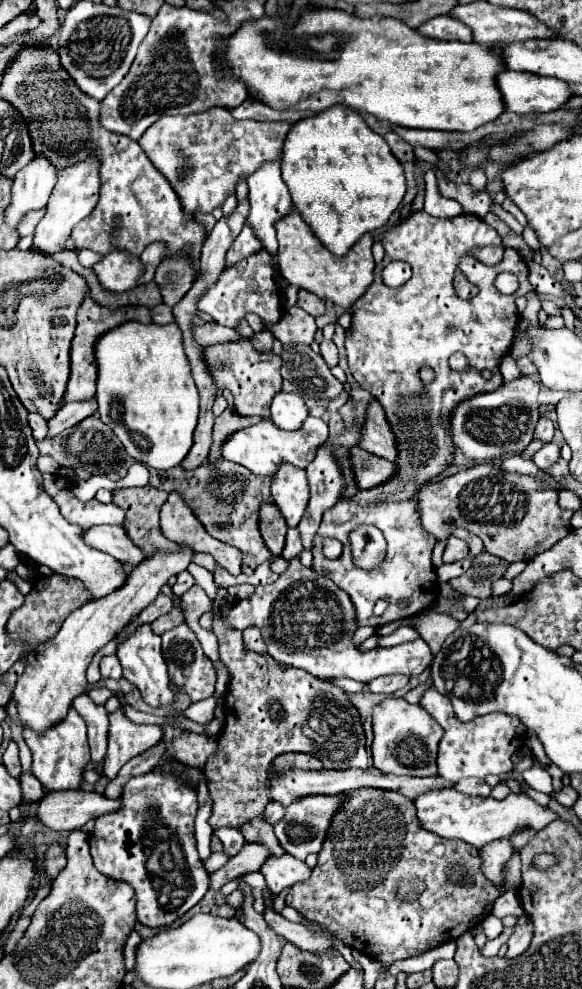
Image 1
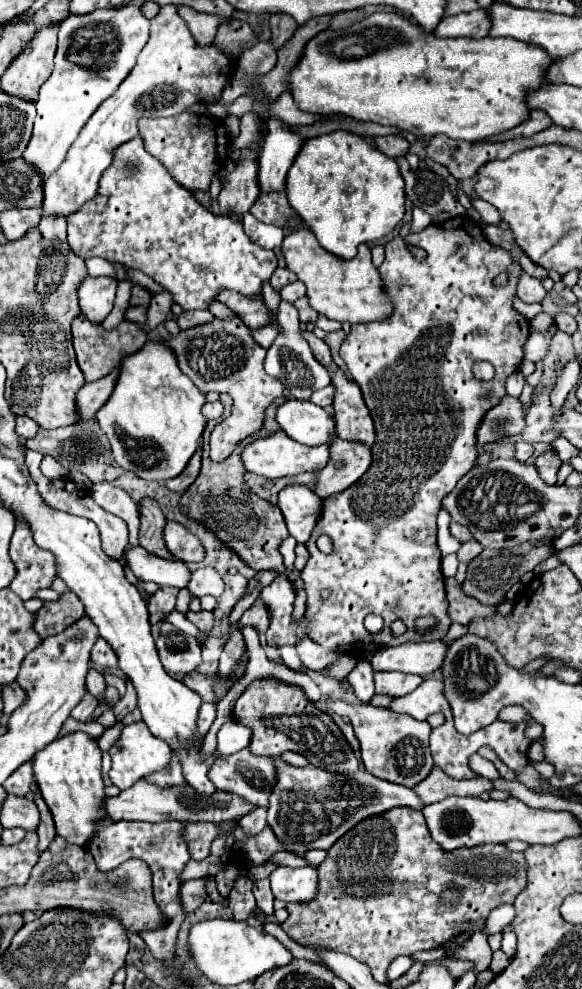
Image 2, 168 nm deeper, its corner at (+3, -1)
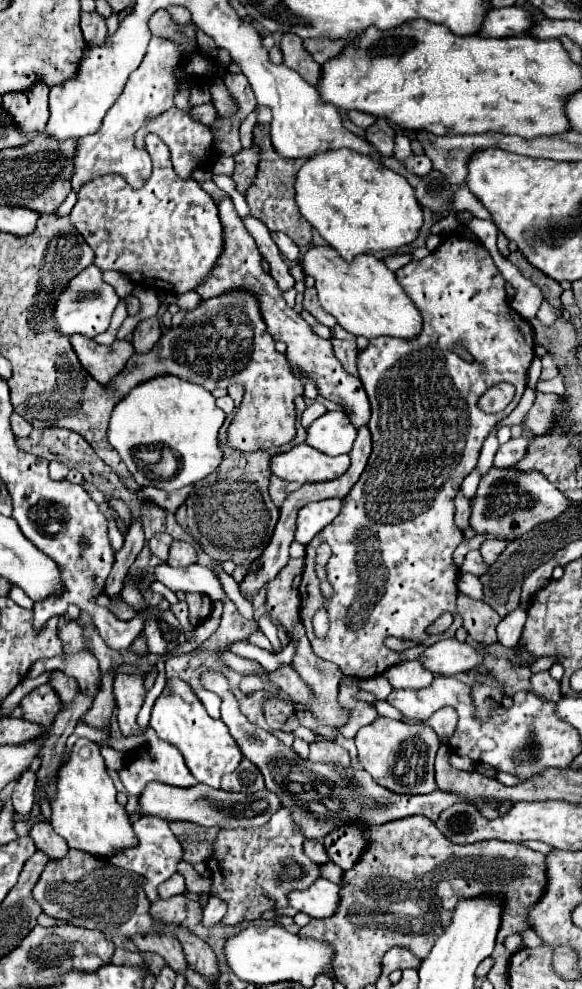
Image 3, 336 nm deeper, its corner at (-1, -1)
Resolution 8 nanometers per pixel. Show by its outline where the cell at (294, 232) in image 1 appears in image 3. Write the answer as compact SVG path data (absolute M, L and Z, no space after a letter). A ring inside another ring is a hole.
M310 245L302 259L304 273L316 279L320 307L336 317L338 325L354 335L366 339L378 335L392 335L412 339L422 329L422 317L404 289L398 285L396 275L374 255L358 255L352 263L344 261L330 245Z

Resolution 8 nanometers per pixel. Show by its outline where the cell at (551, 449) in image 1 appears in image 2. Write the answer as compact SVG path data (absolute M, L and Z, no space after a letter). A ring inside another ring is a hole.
M518 441L516 445L514 445L514 457L516 457L516 461L520 461L520 463L526 463L530 457L532 457L532 447L528 445L528 443L524 443L524 441Z

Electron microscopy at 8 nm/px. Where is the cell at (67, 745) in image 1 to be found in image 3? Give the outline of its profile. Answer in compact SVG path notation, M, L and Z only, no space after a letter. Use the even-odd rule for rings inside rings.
M78 739L68 755L68 761L58 769L56 793L52 799L52 827L62 835L68 847L90 855L108 857L134 843L134 831L126 809L116 801L116 787L108 775L100 747L90 739Z

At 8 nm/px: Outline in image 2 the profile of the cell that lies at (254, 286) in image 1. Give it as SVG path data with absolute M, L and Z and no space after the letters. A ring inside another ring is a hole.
M136 135L132 141L128 141L128 143L124 143L124 145L120 145L120 147L116 149L116 153L114 153L114 163L102 173L102 179L100 179L100 183L98 183L98 195L96 195L90 203L84 203L79 211L71 214L67 218L67 242L70 243L72 251L76 251L76 253L78 253L80 257L84 257L84 259L102 257L102 259L106 259L106 261L110 261L110 263L120 263L120 265L124 265L124 267L128 267L128 269L138 269L138 271L142 271L144 275L148 275L148 277L152 277L156 283L160 283L166 291L170 291L172 299L174 299L182 309L186 309L186 311L192 311L192 309L208 309L208 303L214 299L214 295L216 295L218 289L234 289L234 291L238 291L238 293L242 293L242 295L260 293L260 291L262 291L262 283L272 277L272 273L274 273L274 269L276 269L276 265L278 265L274 251L262 249L262 247L258 247L256 243L252 243L252 241L246 237L246 233L242 231L242 225L240 225L238 221L232 221L232 219L226 217L226 215L214 215L212 211L208 211L204 205L200 205L200 203L196 201L196 197L194 197L194 193L192 193L190 189L186 189L186 187L182 187L180 183L176 183L176 181L172 179L172 175L168 173L168 169L166 169L154 155L150 155L150 153L144 151L144 139L142 139L140 135ZM128 161L138 161L138 163L140 163L138 175L130 175L130 173L126 171L126 163L128 163Z

